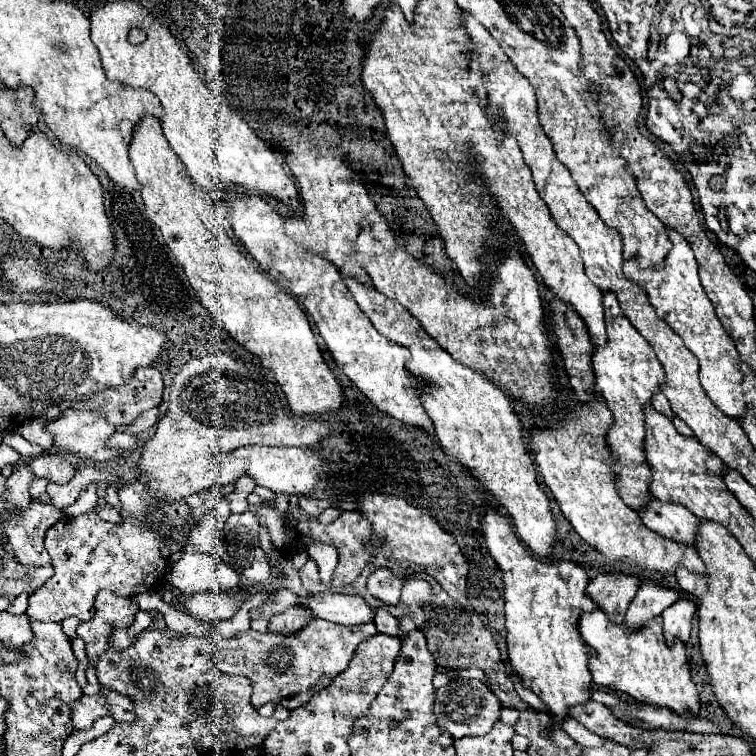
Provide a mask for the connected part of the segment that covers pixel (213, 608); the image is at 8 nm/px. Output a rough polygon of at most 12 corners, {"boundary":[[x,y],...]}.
{"boundary":[[225,594],[189,596],[185,608],[209,624],[229,620],[237,604]]}

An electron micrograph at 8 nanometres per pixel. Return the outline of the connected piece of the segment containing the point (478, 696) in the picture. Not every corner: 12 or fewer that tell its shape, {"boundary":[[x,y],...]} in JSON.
{"boundary":[[481,680],[437,690],[437,722],[453,738],[483,736],[501,704]]}

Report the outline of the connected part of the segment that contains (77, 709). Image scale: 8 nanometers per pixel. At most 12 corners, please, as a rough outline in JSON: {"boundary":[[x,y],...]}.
{"boundary":[[99,696],[99,708],[73,704],[71,720],[75,730],[87,730],[107,716],[105,700]]}

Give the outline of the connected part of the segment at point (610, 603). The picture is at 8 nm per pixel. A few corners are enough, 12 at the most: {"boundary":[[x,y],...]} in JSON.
{"boundary":[[599,574],[585,594],[621,624],[637,576]]}

